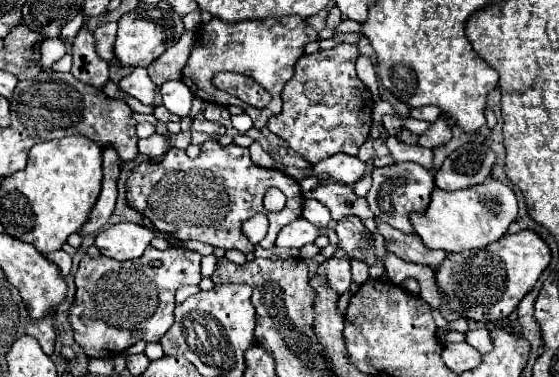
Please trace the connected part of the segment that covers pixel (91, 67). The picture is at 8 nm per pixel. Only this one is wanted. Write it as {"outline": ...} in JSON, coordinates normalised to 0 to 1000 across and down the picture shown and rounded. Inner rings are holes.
{"outline":[[[148,66],[131,103],[131,178],[127,194],[174,236],[195,215],[195,172],[170,141],[170,109],[156,66]]]}

